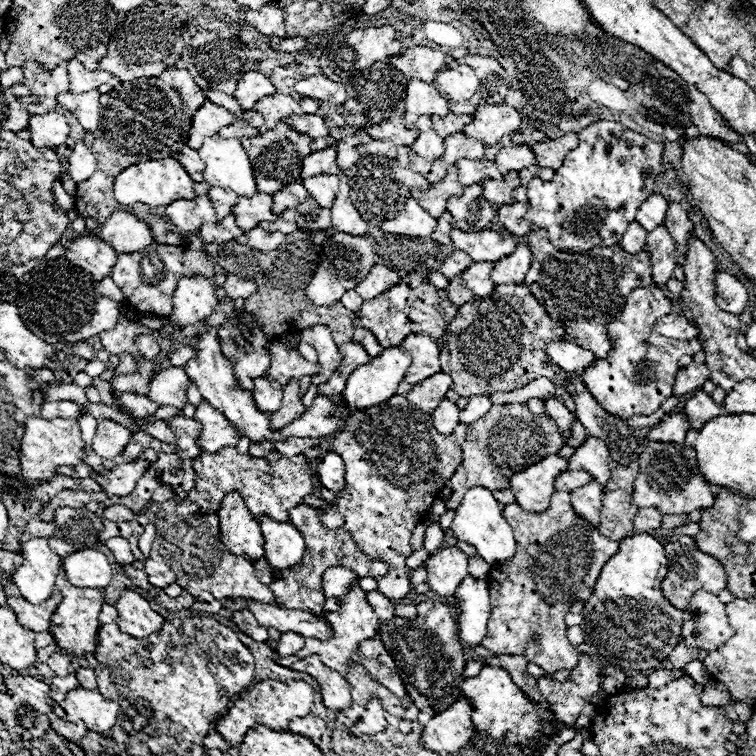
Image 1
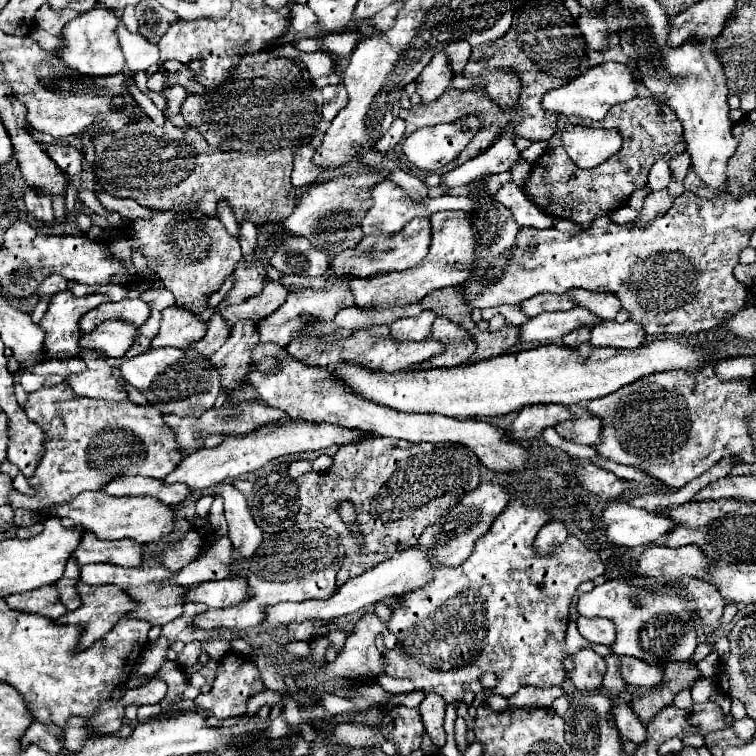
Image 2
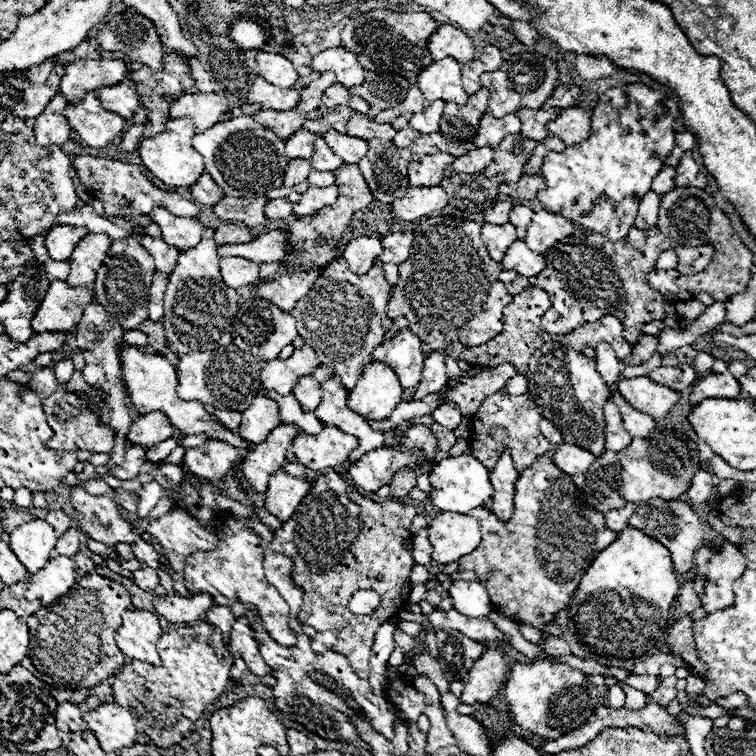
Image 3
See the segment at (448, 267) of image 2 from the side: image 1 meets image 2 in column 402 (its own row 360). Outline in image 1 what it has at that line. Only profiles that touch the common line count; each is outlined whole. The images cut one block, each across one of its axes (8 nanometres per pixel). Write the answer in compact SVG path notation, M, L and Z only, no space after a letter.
M270 340L268 342L268 354L272 358L272 366L268 368L268 374L264 374L268 380L276 380L280 386L286 386L292 378L300 380L302 376L314 376L320 372L320 366L314 362L306 362L298 350L284 342Z

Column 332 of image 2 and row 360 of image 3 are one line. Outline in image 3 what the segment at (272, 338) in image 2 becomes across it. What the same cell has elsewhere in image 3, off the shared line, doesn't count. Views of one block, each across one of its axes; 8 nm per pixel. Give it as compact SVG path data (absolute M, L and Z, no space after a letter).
M306 344L298 350L294 350L294 354L286 360L272 360L268 362L264 368L262 368L262 390L268 392L268 390L274 390L282 396L290 394L296 380L300 376L308 376L314 368L318 366L318 358L314 354L312 348L308 348Z

